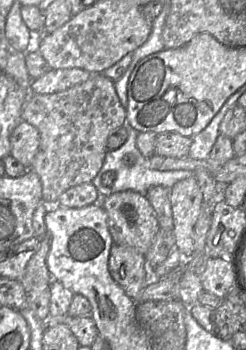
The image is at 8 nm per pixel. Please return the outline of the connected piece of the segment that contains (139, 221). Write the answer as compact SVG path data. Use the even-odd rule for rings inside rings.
M132 190L116 192L109 196L99 196L96 204L100 204L108 215L108 228L115 244L127 245L145 255L159 228L154 209L145 195Z

